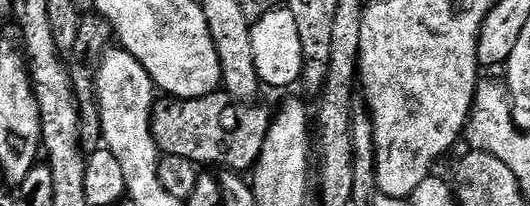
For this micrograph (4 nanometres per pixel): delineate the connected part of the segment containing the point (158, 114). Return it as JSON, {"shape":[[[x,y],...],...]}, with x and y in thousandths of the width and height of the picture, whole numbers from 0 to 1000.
{"shape":[[[409,451],[406,461],[391,461],[379,481],[328,481],[323,471],[302,471],[296,476],[294,495],[287,505],[287,660],[291,684],[298,709],[302,709],[304,738],[309,752],[326,752],[328,762],[351,762],[351,782],[368,791],[372,801],[383,801],[387,791],[387,816],[408,820],[400,811],[415,811],[423,830],[442,830],[447,840],[468,840],[477,825],[483,806],[483,786],[491,777],[491,748],[494,743],[494,704],[502,704],[502,665],[506,660],[506,636],[511,621],[513,587],[517,573],[515,544],[504,539],[498,519],[489,519],[489,495],[475,490],[455,490],[445,481],[438,461],[428,451]]]}

